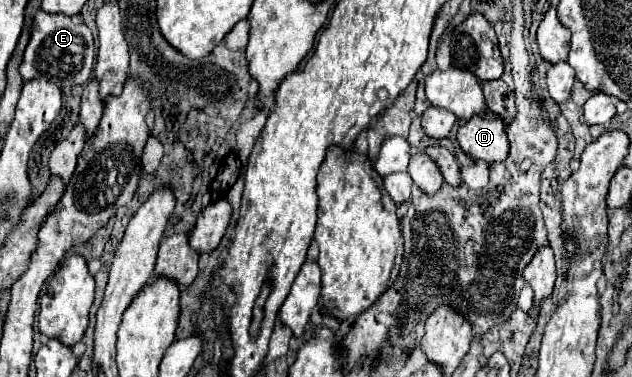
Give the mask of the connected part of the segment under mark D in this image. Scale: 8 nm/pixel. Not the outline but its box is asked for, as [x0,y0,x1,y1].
[457,110,509,164]

